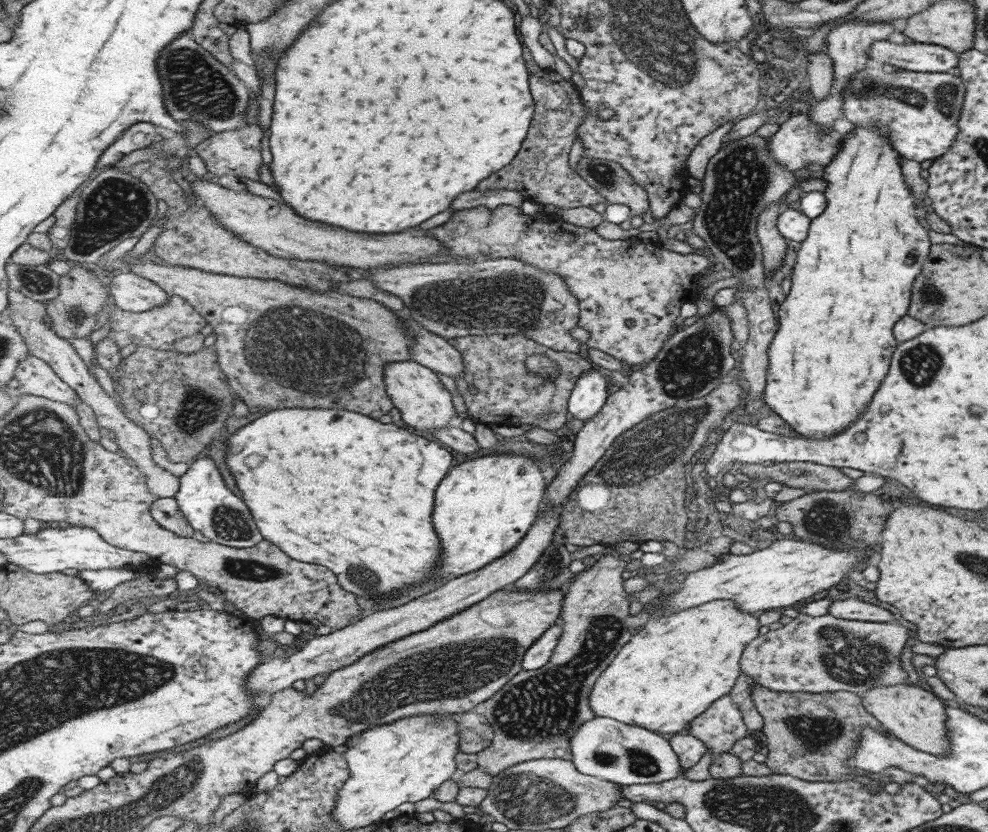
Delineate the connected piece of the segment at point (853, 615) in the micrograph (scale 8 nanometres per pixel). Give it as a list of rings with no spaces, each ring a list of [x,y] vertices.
[[[847,599],[837,600],[831,603],[827,610],[827,615],[841,619],[887,623],[894,622],[889,611],[883,610],[861,600]]]

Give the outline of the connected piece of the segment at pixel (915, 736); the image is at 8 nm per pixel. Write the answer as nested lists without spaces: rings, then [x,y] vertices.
[[[891,684],[886,687],[873,687],[859,697],[863,708],[902,743],[934,755],[946,755],[950,751],[945,727],[947,715],[944,713],[943,703],[922,686]]]

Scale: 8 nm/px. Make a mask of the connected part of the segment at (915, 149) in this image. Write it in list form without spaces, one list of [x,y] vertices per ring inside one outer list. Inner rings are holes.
[[[869,60],[846,84],[843,117],[857,127],[875,129],[903,158],[933,162],[955,142],[963,95],[964,86],[958,76],[946,72],[885,72],[882,65]]]

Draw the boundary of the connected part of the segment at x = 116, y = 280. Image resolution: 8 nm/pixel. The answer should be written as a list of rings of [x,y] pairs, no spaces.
[[[119,273],[108,280],[112,304],[129,312],[145,312],[168,303],[171,294],[156,282],[135,273]]]

